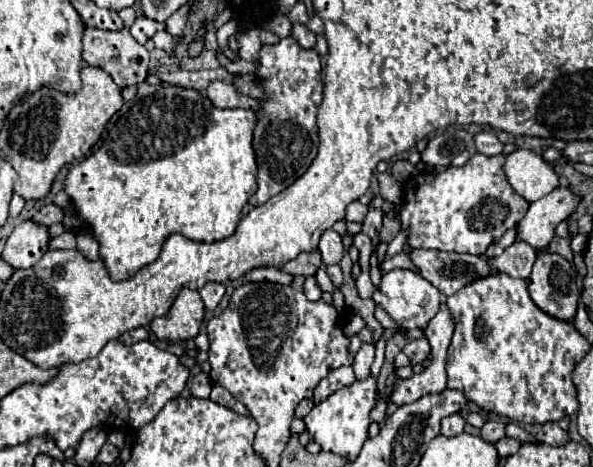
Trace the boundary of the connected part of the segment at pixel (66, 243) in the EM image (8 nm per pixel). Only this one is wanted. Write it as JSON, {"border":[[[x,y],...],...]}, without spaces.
{"border":[[[66,231],[60,237],[54,237],[50,241],[50,249],[74,249],[74,247],[76,247],[76,237],[70,231]]]}

